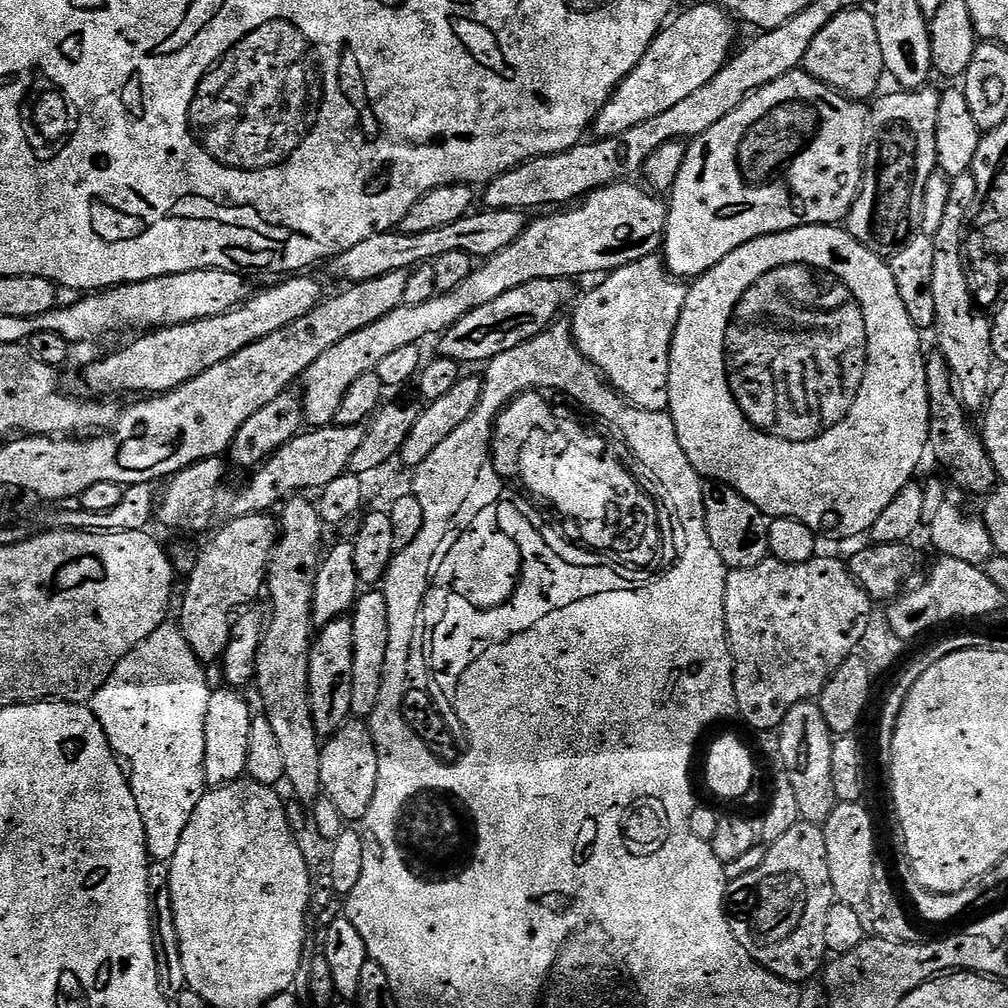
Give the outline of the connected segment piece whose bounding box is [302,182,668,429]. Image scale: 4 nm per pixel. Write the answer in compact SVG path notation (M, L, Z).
M636 182L607 184L605 188L589 192L575 206L541 215L544 216L541 220L533 219L516 241L497 256L487 257L481 263L484 265L472 271L458 290L437 294L430 302L422 302L422 306L395 308L386 314L386 318L330 346L330 350L306 369L302 377L302 407L307 427L327 428L336 423L338 406L342 406L342 398L346 398L350 386L354 386L362 374L376 371L378 362L393 350L420 344L427 336L439 337L467 312L486 306L486 302L494 302L494 298L502 298L506 290L526 286L526 282L535 280L567 280L588 276L591 272L616 272L622 266L657 255L664 242L667 203L647 187L639 188L632 183Z

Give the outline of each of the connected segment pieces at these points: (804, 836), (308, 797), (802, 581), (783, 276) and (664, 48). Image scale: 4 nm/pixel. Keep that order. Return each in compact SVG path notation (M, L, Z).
M795 824L794 827L778 842L767 845L768 853L762 858L762 866L758 870L750 870L750 874L742 874L742 878L728 880L728 889L724 892L724 909L730 922L730 930L734 930L734 938L766 970L781 976L790 983L799 985L800 980L808 980L825 967L826 953L826 917L830 914L830 906L834 903L832 883L830 882L830 866L826 862L826 838L824 829L819 824Z
M292 498L283 505L284 513L278 516L279 536L276 549L272 552L272 563L268 566L266 577L266 596L272 599L272 617L266 620L264 637L256 655L256 678L254 688L260 691L260 700L264 703L262 714L270 722L274 734L286 758L286 774L284 780L293 788L295 799L305 806L320 799L320 749L322 738L314 730L314 718L310 716L310 654L314 639L314 625L312 622L312 603L314 602L314 588L316 575L320 569L322 547L326 525L320 519L320 509L308 498Z
M818 554L810 562L801 564L787 564L781 560L763 560L758 566L749 568L734 568L729 571L726 578L726 594L724 595L724 617L726 618L726 630L728 631L728 644L732 647L732 666L736 673L734 678L734 690L736 691L736 710L739 719L744 719L752 728L760 732L768 732L779 729L783 724L786 714L794 710L794 706L807 704L819 697L820 691L830 682L830 678L861 647L863 634L869 625L870 616L874 611L874 601L866 594L866 590L852 576L852 569L847 563L835 560L832 556Z
M811 224L746 242L734 250L734 254L722 258L718 266L695 277L688 289L686 306L682 306L682 314L674 330L674 342L670 346L668 403L674 430L678 430L678 442L682 442L686 458L690 458L690 466L694 466L705 481L738 490L742 498L754 502L754 506L769 518L785 516L801 520L821 537L871 533L874 522L878 522L878 514L894 502L905 486L913 483L915 476L912 475L924 456L924 448L926 452L930 444L926 352L920 349L920 336L921 329L910 322L910 314L906 314L906 306L902 306L902 298L898 298L898 285L894 283L889 261L881 253L871 252L859 244L843 227Z
M708 2L696 4L678 16L661 28L642 62L634 66L632 73L602 106L594 121L597 137L617 136L630 130L630 126L638 126L638 122L647 122L657 114L671 110L682 102L682 98L690 98L694 90L706 86L706 82L710 82L710 78L714 78L714 74L728 63L734 52L732 43L736 40L737 24L729 12L714 2Z

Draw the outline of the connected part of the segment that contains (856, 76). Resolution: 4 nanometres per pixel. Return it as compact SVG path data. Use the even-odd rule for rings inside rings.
M852 8L849 12L838 14L829 24L822 26L818 38L810 42L810 50L806 50L802 68L851 100L871 101L877 95L876 87L879 86L880 79L885 79L886 76L882 46L878 46L875 15L863 8Z

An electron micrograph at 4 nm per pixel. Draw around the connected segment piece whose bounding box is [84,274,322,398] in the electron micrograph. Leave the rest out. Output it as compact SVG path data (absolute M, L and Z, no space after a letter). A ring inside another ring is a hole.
M296 274L291 278L284 278L281 284L276 284L273 288L264 288L260 293L249 295L248 299L234 310L226 314L218 314L214 318L202 318L189 324L174 324L170 328L149 331L141 340L133 342L129 348L124 348L121 352L112 352L109 356L104 356L101 360L96 360L84 372L84 384L92 393L100 398L112 398L115 392L140 392L136 394L163 394L173 392L178 386L182 386L188 380L193 380L196 376L201 376L210 366L218 366L218 362L226 362L238 350L250 346L256 340L266 338L286 326L290 322L298 322L302 314L314 310L314 306L320 303L322 293L320 284L312 274Z

